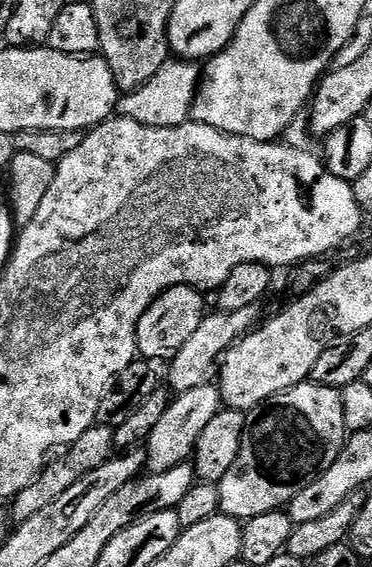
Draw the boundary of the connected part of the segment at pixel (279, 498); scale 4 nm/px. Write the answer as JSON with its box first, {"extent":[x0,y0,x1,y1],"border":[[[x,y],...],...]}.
{"extent":[221,383,347,522],"border":[[[313,383],[301,384],[284,397],[285,405],[275,409],[262,422],[261,445],[254,450],[245,469],[243,464],[240,471],[221,481],[221,512],[224,515],[238,522],[248,522],[288,509],[296,496],[335,466],[347,443],[345,398],[328,383]]]}

